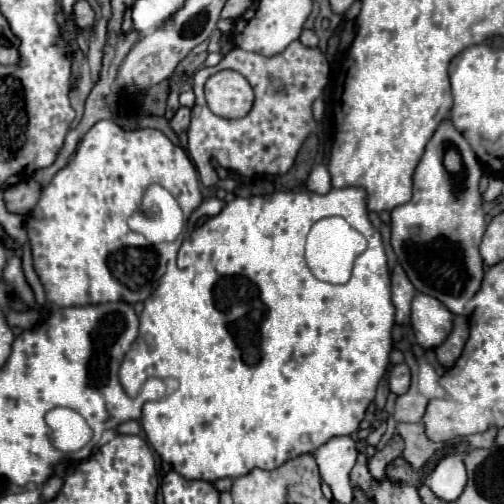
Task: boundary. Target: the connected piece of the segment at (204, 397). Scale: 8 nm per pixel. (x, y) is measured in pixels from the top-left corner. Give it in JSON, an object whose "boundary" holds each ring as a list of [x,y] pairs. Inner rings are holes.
{"boundary":[[[333,188],[327,194],[317,194],[308,190],[287,190],[275,192],[269,196],[235,198],[233,202],[225,204],[217,216],[209,218],[201,228],[191,232],[191,236],[181,246],[177,266],[179,270],[185,270],[185,278],[167,280],[163,276],[157,290],[145,300],[145,308],[139,315],[139,336],[135,344],[131,346],[131,350],[127,352],[119,370],[119,380],[131,398],[137,397],[144,388],[147,388],[147,392],[157,392],[157,400],[149,400],[143,404],[143,416],[140,418],[140,423],[148,444],[157,450],[157,454],[164,462],[169,462],[173,466],[175,472],[179,472],[187,480],[207,480],[207,482],[215,482],[219,478],[239,478],[251,472],[253,468],[261,468],[261,470],[279,468],[295,456],[315,452],[329,438],[353,434],[359,430],[359,422],[365,416],[365,408],[373,402],[377,384],[389,366],[389,352],[393,349],[391,333],[393,318],[395,318],[393,302],[391,302],[391,278],[389,278],[389,268],[387,268],[387,256],[383,250],[381,234],[373,228],[369,220],[367,192],[363,188],[341,188],[341,190]],[[325,216],[343,216],[369,242],[367,250],[355,258],[351,280],[347,280],[347,284],[341,284],[341,286],[317,280],[307,268],[307,262],[303,256],[307,232],[317,220]],[[253,310],[255,314],[261,314],[259,320],[255,322],[261,322],[263,358],[259,364],[249,366],[249,364],[243,364],[241,348],[235,344],[235,338],[229,332],[229,324],[235,322],[239,314],[245,314],[245,312],[249,314]],[[150,337],[154,339],[153,345],[149,341]]]}

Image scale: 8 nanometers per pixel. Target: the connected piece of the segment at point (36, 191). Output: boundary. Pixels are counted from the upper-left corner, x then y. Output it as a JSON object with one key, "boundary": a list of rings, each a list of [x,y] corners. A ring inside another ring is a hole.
{"boundary":[[[25,180],[5,190],[5,206],[9,212],[25,216],[35,208],[39,196],[41,196],[39,184],[35,180]]]}

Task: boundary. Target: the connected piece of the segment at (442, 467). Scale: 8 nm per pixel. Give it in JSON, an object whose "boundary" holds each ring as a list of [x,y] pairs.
{"boundary":[[[459,454],[445,456],[437,464],[433,474],[427,478],[427,486],[433,490],[437,498],[445,502],[455,502],[467,486],[467,470],[463,456]]]}

